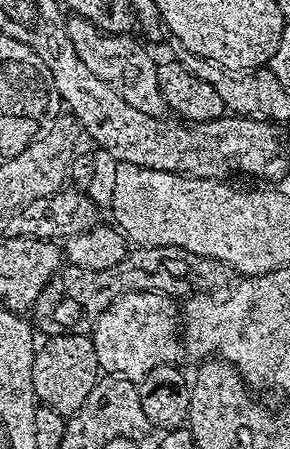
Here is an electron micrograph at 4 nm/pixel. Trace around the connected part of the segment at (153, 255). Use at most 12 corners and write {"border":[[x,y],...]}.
{"border":[[173,245],[133,248],[106,271],[75,267],[31,302],[44,335],[95,322],[121,294],[184,299],[222,265]]}

